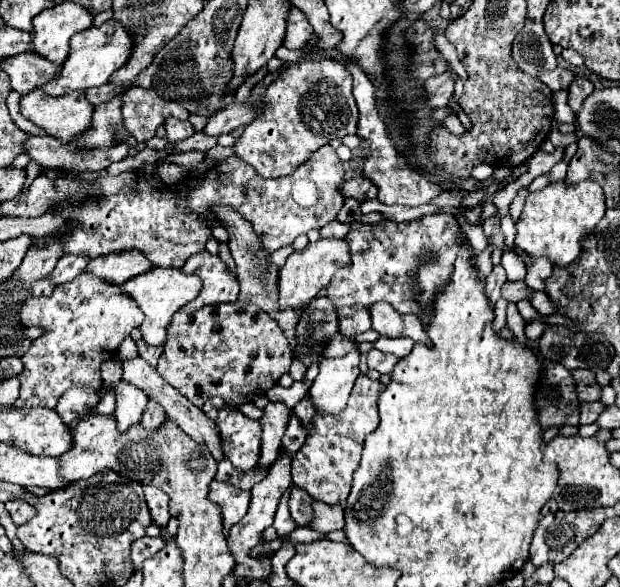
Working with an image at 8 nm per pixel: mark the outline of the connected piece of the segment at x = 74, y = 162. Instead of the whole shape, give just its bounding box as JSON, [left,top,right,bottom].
[26,135,128,171]

